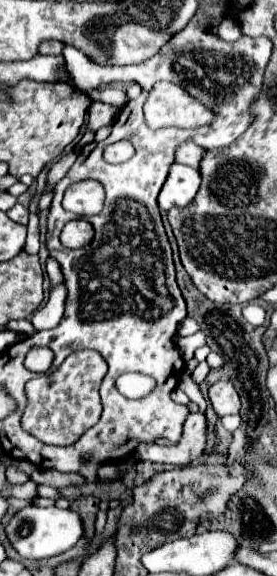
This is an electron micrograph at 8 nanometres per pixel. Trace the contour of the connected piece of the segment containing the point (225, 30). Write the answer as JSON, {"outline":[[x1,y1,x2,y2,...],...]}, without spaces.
{"outline":[[226,17,218,28,218,36,224,41,236,41,242,34,235,21,230,17]]}

